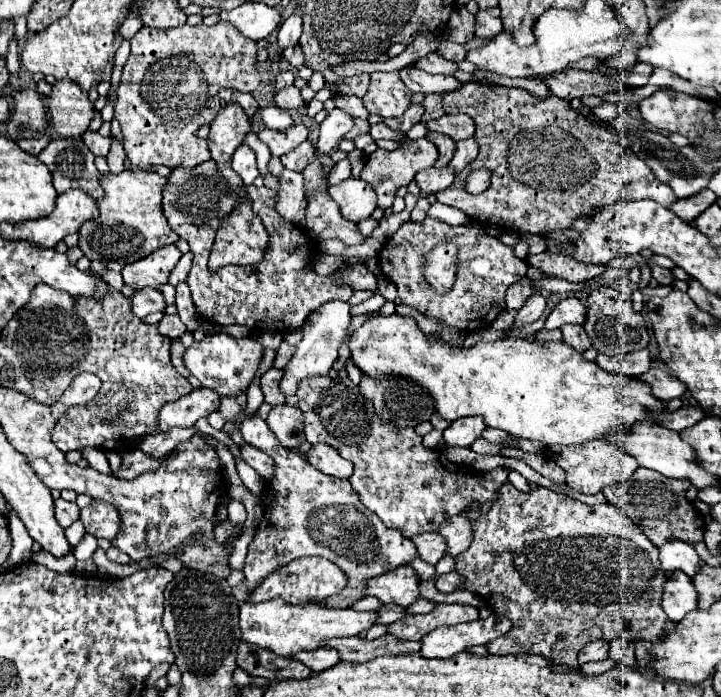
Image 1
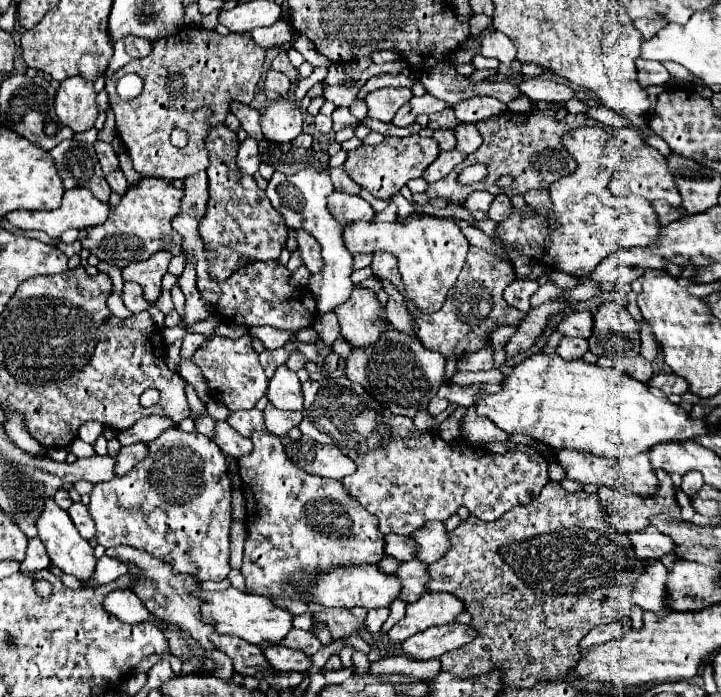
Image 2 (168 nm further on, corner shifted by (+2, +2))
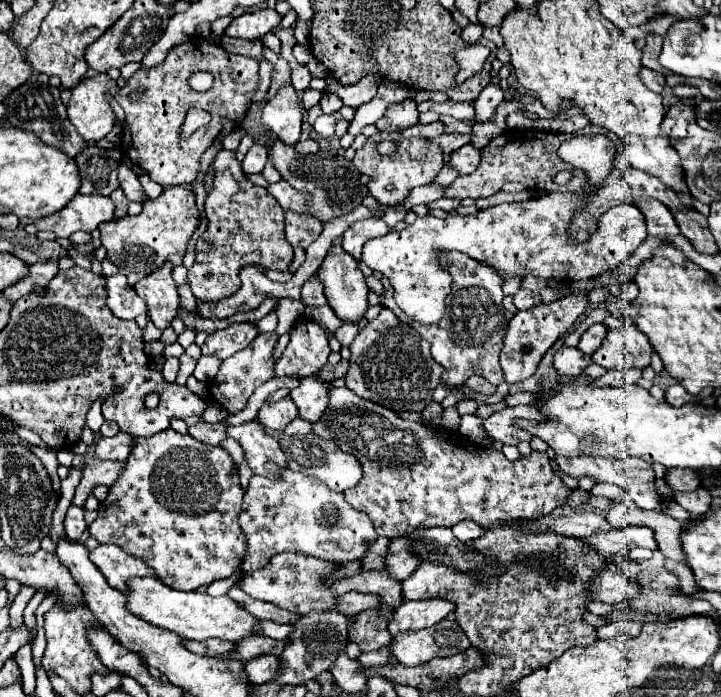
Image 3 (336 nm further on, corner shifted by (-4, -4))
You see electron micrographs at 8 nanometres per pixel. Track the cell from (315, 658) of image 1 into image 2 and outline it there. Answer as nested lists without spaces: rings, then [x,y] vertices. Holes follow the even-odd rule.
[[[286,646],[276,648],[264,648],[264,654],[274,670],[296,670],[296,672],[308,672],[312,666],[312,658],[304,654],[302,650],[292,650]]]

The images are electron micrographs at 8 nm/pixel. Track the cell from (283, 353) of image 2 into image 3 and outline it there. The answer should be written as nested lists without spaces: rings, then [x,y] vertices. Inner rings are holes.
[[[300,320],[290,330],[290,344],[276,362],[276,376],[314,376],[328,364],[328,332],[312,320]]]

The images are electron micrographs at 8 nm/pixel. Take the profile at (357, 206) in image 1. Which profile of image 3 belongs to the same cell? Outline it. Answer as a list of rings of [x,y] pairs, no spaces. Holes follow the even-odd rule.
[[[368,218],[368,220],[362,220],[362,222],[354,222],[344,234],[342,234],[342,246],[344,250],[354,256],[356,260],[360,260],[360,254],[362,254],[362,246],[370,240],[370,238],[376,238],[376,236],[384,236],[388,234],[390,228],[384,220],[378,220],[378,218]]]

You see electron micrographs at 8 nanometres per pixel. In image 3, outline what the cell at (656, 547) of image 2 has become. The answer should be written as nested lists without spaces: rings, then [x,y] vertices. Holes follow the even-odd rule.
[[[646,526],[614,528],[614,530],[608,530],[608,532],[596,532],[588,538],[580,538],[580,540],[584,540],[586,546],[594,548],[604,558],[610,558],[612,554],[620,554],[620,556],[628,558],[628,552],[632,548],[640,548],[640,546],[656,550],[654,532]]]

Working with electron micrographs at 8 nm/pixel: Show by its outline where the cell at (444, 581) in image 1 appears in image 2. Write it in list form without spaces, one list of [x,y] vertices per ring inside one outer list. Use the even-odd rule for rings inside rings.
[[[420,560],[402,562],[396,576],[400,576],[400,580],[404,580],[404,596],[400,600],[414,602],[428,590],[428,580],[430,580],[428,564],[420,562]]]

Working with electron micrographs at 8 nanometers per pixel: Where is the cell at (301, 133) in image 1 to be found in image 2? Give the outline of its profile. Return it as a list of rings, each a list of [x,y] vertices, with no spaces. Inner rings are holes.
[[[282,98],[266,108],[260,126],[266,140],[286,144],[302,132],[302,112],[294,98]]]

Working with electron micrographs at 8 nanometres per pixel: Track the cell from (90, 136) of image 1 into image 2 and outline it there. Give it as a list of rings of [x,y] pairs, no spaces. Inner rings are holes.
[[[96,140],[94,142],[94,150],[96,150],[96,156],[98,156],[98,162],[104,170],[104,174],[112,172],[118,168],[118,158],[116,158],[116,152],[114,148],[108,144],[108,142],[102,142],[102,140]]]

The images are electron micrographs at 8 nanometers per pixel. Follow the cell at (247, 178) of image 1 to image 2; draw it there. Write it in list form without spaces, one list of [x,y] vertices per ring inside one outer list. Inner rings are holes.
[[[246,138],[240,148],[238,148],[238,156],[236,156],[236,166],[240,168],[240,172],[244,174],[256,174],[258,166],[260,166],[260,158],[258,158],[258,148],[256,142],[252,138]]]

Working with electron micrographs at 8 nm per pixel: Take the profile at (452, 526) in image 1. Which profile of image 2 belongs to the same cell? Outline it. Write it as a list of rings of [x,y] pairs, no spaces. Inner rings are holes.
[[[428,522],[424,528],[418,528],[412,538],[418,542],[418,560],[428,564],[440,560],[450,546],[450,536],[444,522]]]

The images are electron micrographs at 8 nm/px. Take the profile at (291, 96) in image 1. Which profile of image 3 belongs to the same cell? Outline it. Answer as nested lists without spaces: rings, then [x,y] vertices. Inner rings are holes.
[[[264,48],[264,58],[274,66],[274,72],[272,72],[272,82],[270,82],[270,90],[268,90],[268,98],[274,96],[278,92],[280,86],[284,86],[286,82],[290,82],[290,66],[288,62],[284,62],[278,54],[274,54],[270,48]]]

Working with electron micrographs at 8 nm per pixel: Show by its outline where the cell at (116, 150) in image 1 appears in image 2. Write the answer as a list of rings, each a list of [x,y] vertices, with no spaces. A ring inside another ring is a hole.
[[[118,168],[118,170],[114,170],[114,172],[110,172],[110,174],[106,174],[106,180],[108,180],[110,188],[112,188],[112,190],[116,190],[118,194],[124,194],[124,190],[128,188],[126,176],[124,176],[124,172],[122,172],[120,168]]]

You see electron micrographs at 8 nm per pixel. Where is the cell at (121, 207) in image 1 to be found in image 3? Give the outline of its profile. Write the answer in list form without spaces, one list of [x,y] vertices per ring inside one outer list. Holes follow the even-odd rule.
[[[168,186],[168,188],[164,188],[162,196],[158,196],[156,200],[144,202],[144,208],[138,216],[126,216],[122,220],[110,220],[110,222],[98,226],[98,230],[102,234],[102,246],[108,250],[108,260],[114,262],[118,266],[118,270],[122,274],[126,274],[130,286],[134,286],[138,280],[142,280],[144,276],[158,270],[164,262],[172,262],[174,266],[182,264],[182,258],[186,252],[186,242],[190,240],[196,226],[198,226],[198,208],[194,202],[194,192],[186,186]]]

